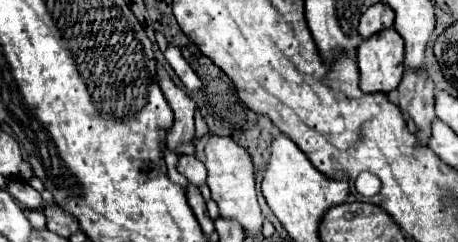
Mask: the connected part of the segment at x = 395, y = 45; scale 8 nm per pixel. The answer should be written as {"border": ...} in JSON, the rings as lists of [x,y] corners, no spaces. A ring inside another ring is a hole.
{"border":[[[387,28],[363,40],[357,50],[361,88],[365,92],[391,92],[403,76],[403,38]]]}

